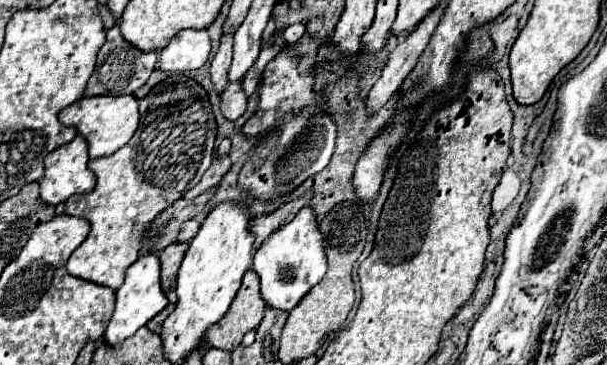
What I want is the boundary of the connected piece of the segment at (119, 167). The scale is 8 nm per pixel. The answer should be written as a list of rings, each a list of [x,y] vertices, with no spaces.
[[[172,73],[166,81],[152,87],[152,91],[140,99],[140,125],[132,139],[120,147],[116,153],[100,159],[92,159],[88,163],[90,171],[96,175],[94,191],[86,195],[72,195],[66,201],[66,213],[84,217],[90,221],[90,233],[86,241],[70,255],[66,269],[70,275],[118,289],[124,283],[126,269],[138,257],[138,243],[144,233],[144,227],[154,221],[154,217],[170,207],[176,199],[180,199],[190,187],[194,187],[202,173],[208,169],[216,141],[216,119],[212,113],[212,105],[208,101],[206,89],[192,77],[182,73]]]

